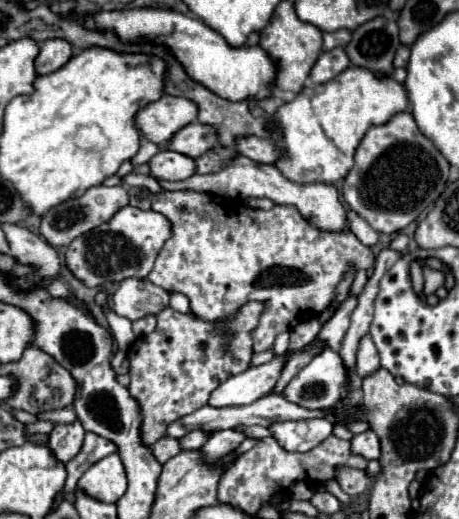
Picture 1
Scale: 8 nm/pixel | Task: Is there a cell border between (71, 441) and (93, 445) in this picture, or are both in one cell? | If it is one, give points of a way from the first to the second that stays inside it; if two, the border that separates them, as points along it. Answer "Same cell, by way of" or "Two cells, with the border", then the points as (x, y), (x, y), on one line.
Two cells, with the border (65, 464), (69, 463), (71, 459), (74, 459), (79, 454), (79, 451), (83, 446), (83, 441), (86, 432)

